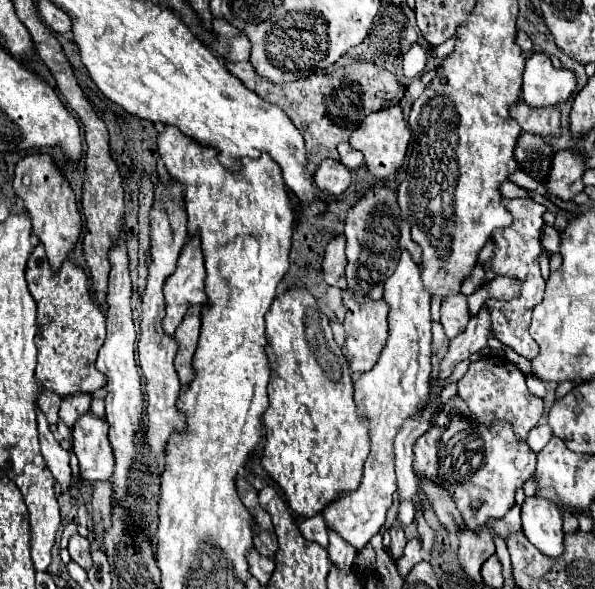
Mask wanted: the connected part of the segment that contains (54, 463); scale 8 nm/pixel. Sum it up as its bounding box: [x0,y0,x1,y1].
[36,408,72,490]

